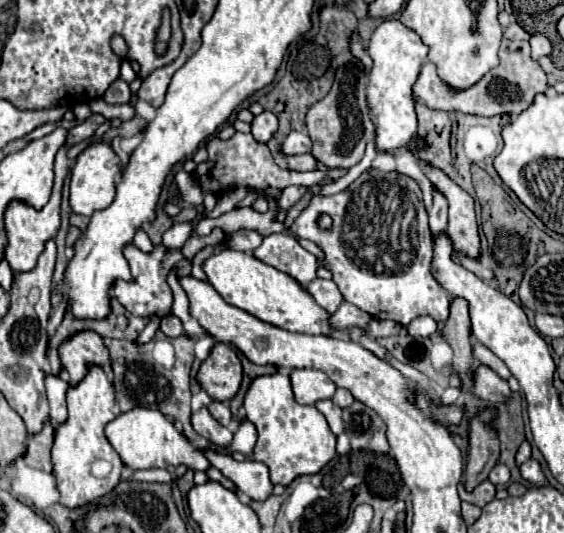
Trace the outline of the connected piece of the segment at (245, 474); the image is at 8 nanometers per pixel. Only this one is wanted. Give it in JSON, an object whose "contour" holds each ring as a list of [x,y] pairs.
{"contour":[[[205,449],[205,457],[213,467],[217,467],[227,479],[235,483],[237,491],[245,493],[247,497],[255,501],[263,501],[273,493],[273,483],[263,463],[253,459],[235,461],[231,455],[223,455],[213,449]]]}

